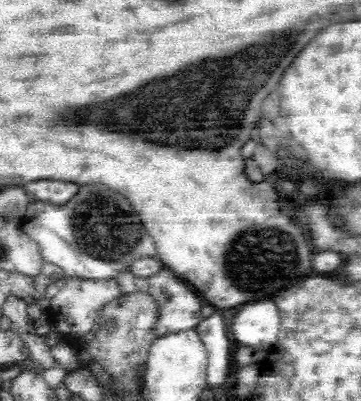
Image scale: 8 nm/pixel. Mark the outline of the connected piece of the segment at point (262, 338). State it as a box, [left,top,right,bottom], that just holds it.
[230,300,281,350]

